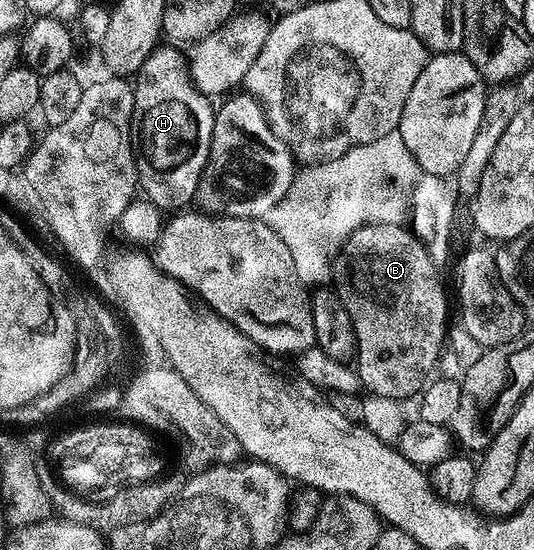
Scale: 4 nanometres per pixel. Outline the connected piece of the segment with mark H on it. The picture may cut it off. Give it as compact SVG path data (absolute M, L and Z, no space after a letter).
M171 44L160 45L149 55L139 73L133 78L135 99L131 113L131 148L135 151L138 189L142 197L164 212L179 212L194 203L195 193L209 156L216 112L212 99L195 87L188 59L184 51L182 54L179 50L182 49Z

